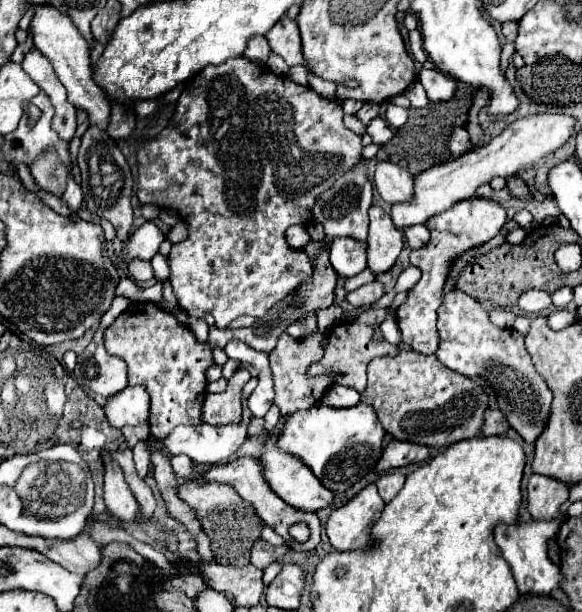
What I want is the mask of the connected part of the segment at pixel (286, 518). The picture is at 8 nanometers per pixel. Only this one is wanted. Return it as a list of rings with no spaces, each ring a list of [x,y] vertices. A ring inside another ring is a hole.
[[[240,456],[238,460],[234,462],[228,462],[224,466],[210,466],[210,468],[204,468],[200,472],[200,478],[204,480],[210,480],[210,482],[220,482],[220,484],[230,484],[246,502],[250,502],[256,510],[256,514],[268,524],[272,526],[286,542],[292,550],[300,550],[300,552],[308,552],[308,550],[314,550],[318,544],[320,544],[320,520],[314,512],[304,512],[304,510],[294,510],[290,504],[282,502],[282,498],[278,498],[278,494],[274,494],[274,490],[270,490],[266,478],[264,478],[264,466],[258,458],[254,456]],[[296,522],[304,522],[308,524],[310,528],[310,538],[306,542],[294,542],[294,538],[290,536],[290,526],[296,524]]]

